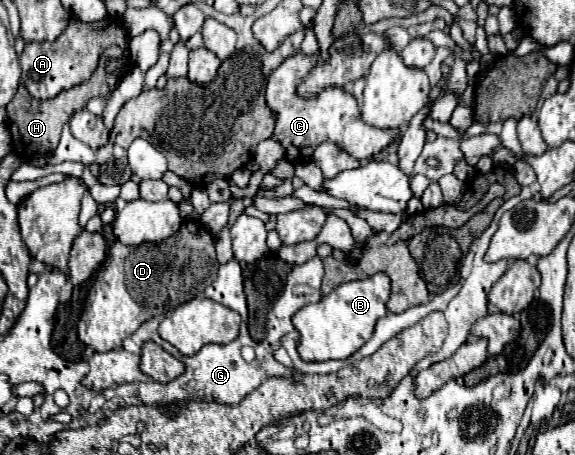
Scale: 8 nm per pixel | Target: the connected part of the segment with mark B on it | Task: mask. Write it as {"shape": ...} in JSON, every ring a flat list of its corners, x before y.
{"shape":[[378,272,366,280,344,282,336,286,328,296,316,304,308,304,294,314,294,326,300,332,298,354,306,362,322,360,344,360,352,356,360,346,364,346,378,322,386,316,386,302,390,296,390,278]]}

